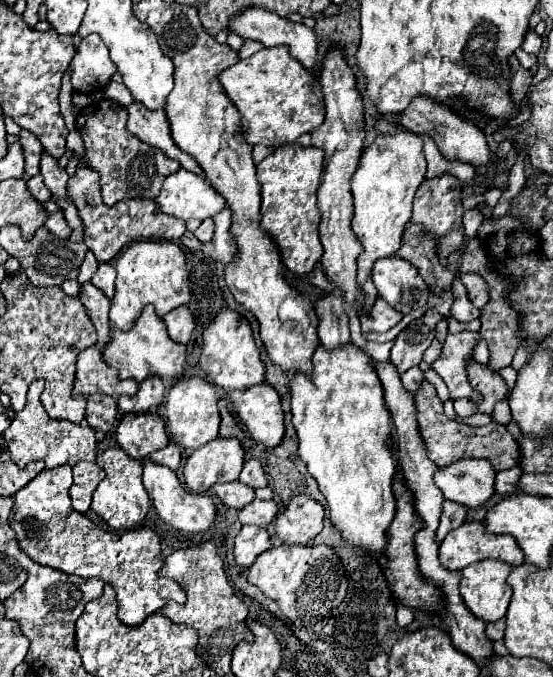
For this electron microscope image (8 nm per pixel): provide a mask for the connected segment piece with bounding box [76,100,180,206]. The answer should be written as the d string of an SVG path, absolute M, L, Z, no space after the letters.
M98 100L76 116L76 128L86 146L86 160L100 174L100 192L106 206L126 198L156 198L164 178L180 168L176 160L166 158L158 148L126 132L126 118L126 110L114 100Z

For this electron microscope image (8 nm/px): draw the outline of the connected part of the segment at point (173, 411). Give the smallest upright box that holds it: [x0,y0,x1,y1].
[166,376,220,450]

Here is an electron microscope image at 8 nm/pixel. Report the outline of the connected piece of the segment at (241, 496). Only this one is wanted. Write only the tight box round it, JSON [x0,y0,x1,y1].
[214,480,254,510]

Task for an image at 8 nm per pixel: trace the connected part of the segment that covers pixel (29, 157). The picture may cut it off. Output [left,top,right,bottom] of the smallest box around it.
[20,130,42,176]

